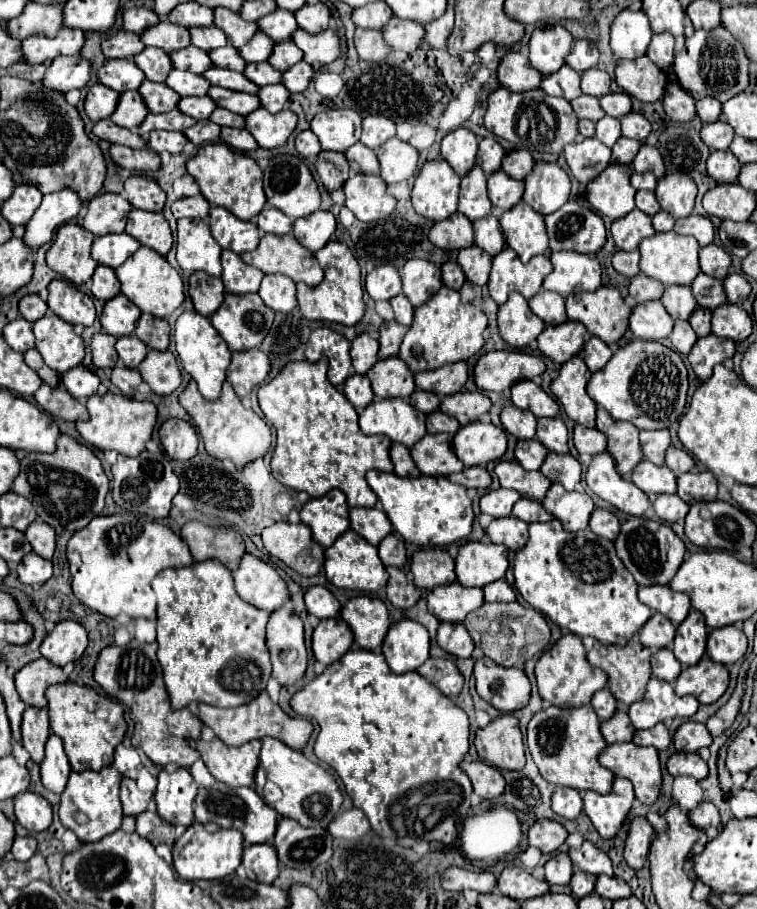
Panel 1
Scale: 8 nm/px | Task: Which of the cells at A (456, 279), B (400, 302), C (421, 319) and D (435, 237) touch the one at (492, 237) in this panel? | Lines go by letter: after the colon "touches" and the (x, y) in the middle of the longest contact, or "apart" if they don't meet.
A: apart
B: apart
C: apart
D: touches (473, 232)

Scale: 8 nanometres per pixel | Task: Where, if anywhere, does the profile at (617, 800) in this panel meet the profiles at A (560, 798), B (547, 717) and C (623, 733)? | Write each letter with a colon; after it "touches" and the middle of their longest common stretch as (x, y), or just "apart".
A: touches (582, 801)
B: touches (599, 792)
C: apart

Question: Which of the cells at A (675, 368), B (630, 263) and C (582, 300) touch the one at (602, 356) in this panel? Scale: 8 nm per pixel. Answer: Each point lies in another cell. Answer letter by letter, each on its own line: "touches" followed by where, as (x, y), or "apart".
A: touches (605, 364)
B: apart
C: touches (601, 339)

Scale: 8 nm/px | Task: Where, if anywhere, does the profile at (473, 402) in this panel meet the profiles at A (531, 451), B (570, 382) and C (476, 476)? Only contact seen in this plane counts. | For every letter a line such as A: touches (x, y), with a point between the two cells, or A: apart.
A: apart
B: apart
C: apart

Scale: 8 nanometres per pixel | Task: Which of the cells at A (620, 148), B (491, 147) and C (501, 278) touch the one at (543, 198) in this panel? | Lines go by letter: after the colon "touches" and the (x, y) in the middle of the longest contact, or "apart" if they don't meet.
A: apart
B: apart
C: apart

